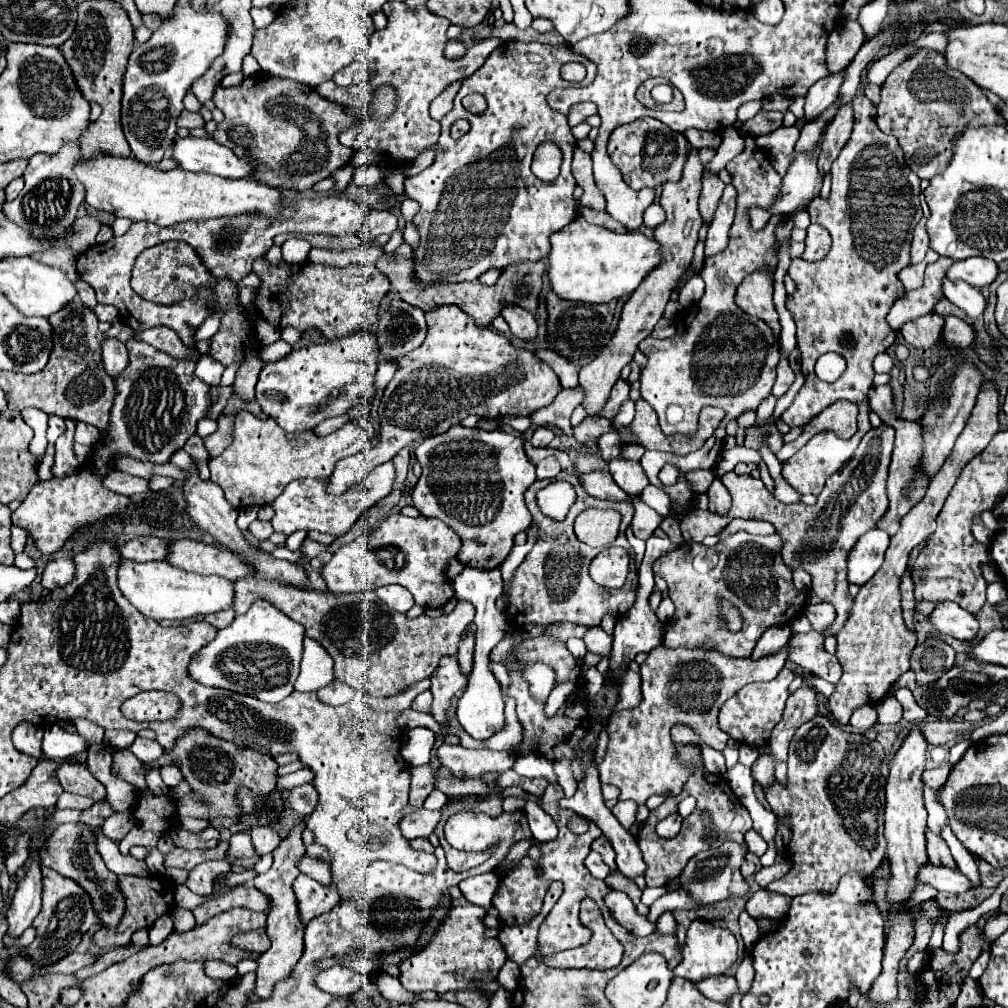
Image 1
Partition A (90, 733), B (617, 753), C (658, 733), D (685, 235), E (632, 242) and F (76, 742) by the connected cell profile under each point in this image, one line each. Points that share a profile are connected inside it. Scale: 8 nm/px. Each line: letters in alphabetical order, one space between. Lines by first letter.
A
B C
D
E
F

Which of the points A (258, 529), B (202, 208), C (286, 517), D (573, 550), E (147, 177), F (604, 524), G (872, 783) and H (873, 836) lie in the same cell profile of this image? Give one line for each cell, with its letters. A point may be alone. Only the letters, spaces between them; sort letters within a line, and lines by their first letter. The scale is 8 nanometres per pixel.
A
B E
C
D
F
G H

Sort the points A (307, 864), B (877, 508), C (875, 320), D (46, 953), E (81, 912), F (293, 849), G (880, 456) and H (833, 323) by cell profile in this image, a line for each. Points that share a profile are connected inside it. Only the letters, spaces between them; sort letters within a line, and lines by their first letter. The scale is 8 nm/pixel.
A
B G
C H
D E
F

